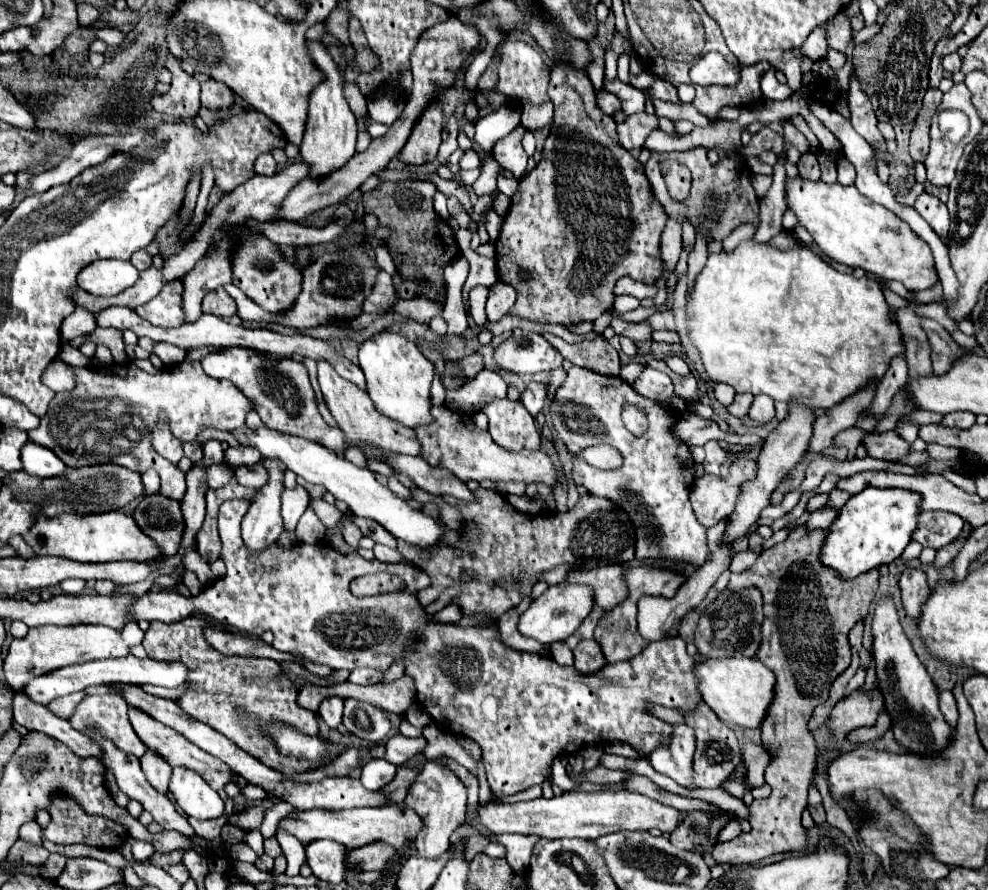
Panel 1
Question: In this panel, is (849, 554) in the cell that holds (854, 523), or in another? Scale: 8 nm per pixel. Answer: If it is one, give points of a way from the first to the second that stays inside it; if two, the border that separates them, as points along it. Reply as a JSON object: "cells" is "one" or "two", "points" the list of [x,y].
{"cells":"one","points":[[852,554]]}

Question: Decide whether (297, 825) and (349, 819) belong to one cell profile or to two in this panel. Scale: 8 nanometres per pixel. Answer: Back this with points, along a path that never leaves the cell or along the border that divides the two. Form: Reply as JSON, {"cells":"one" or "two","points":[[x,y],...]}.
{"cells":"one","points":[[301,827]]}

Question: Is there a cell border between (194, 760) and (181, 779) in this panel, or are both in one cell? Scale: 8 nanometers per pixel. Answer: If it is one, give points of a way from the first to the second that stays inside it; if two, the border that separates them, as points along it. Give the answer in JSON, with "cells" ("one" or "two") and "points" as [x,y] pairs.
{"cells":"two","points":[[173,769],[181,768],[191,770],[193,771],[193,773],[196,773],[198,774],[198,776],[201,776],[214,790],[220,792]]}

